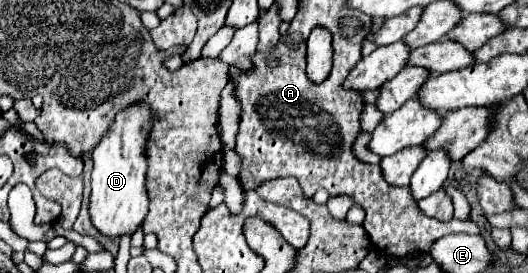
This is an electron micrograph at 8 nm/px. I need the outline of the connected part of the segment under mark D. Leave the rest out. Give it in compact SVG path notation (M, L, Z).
M129 105L117 113L115 123L109 133L93 151L93 173L91 173L91 199L89 215L93 227L109 239L121 239L123 235L133 235L143 223L149 201L145 193L145 141L151 125L151 109L147 105Z

